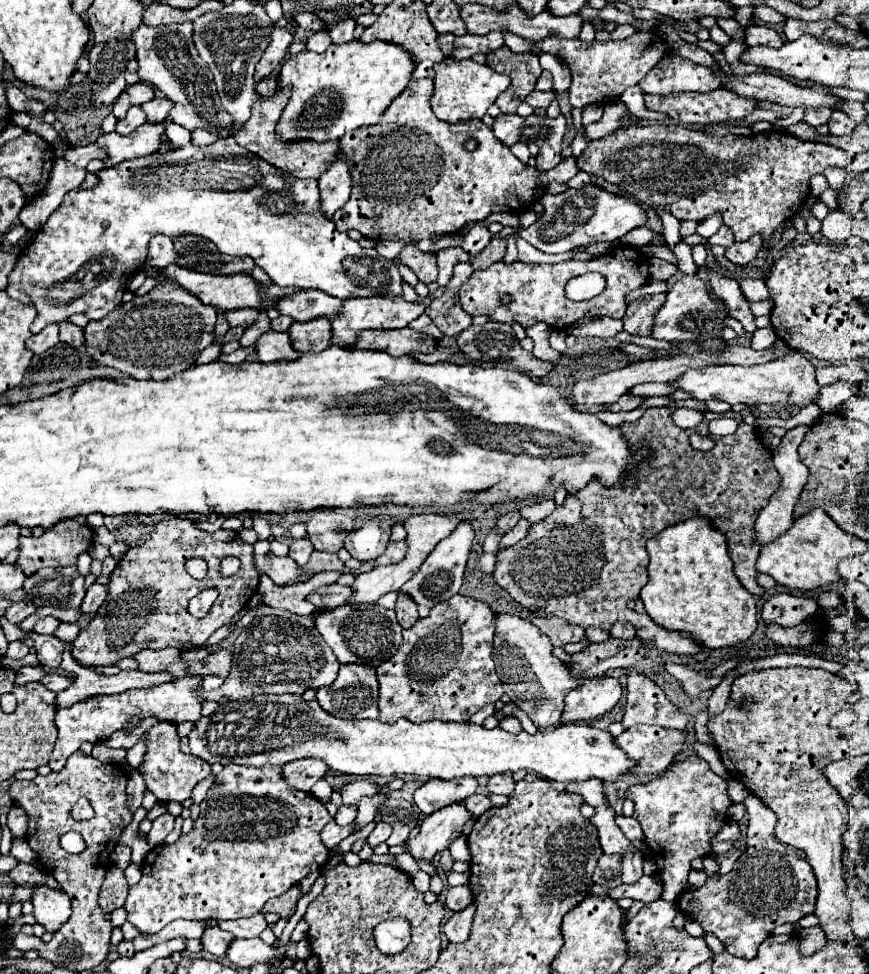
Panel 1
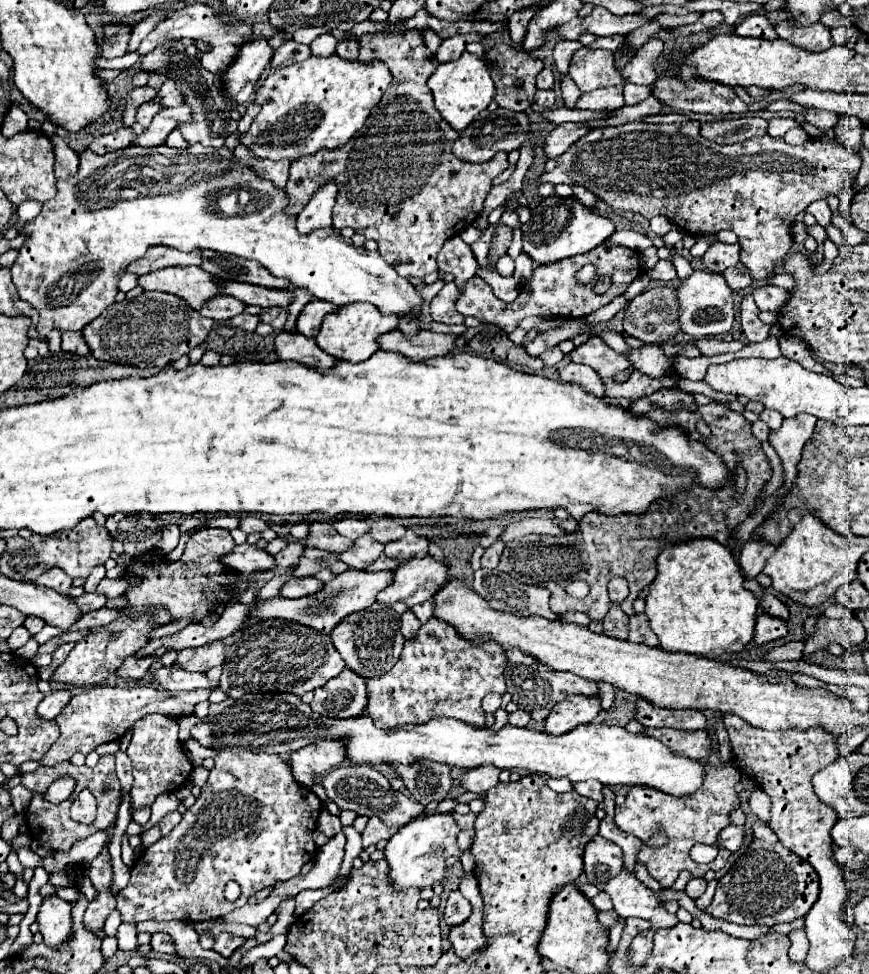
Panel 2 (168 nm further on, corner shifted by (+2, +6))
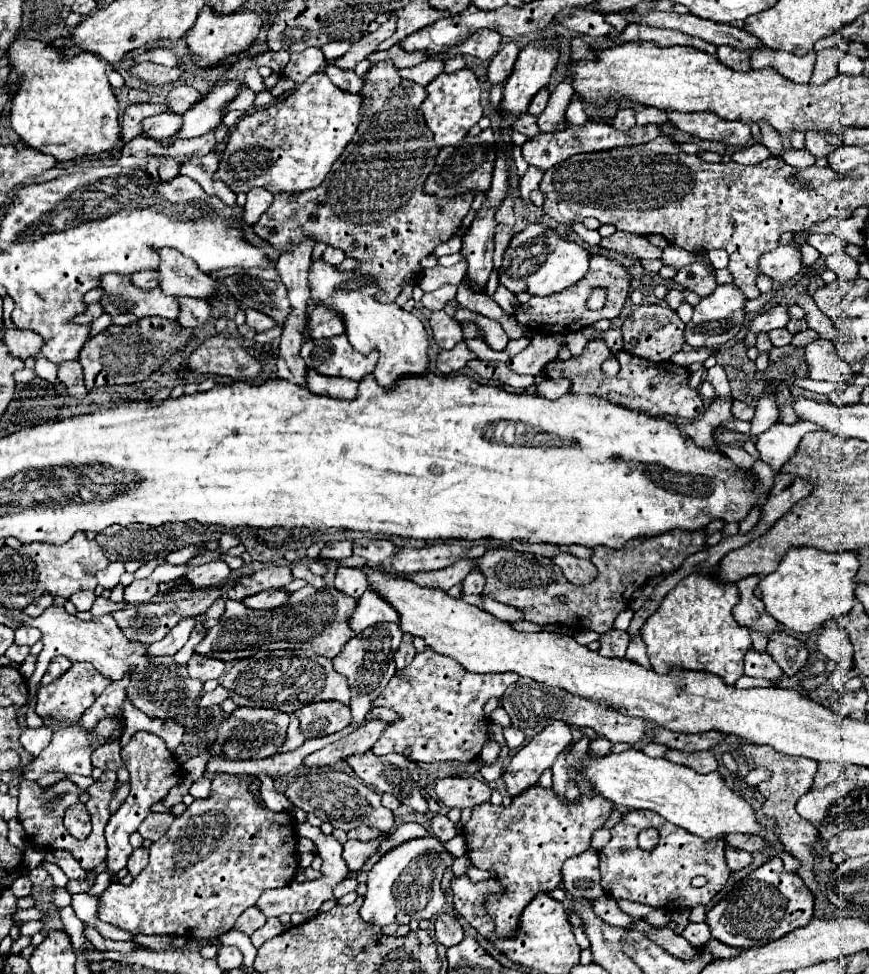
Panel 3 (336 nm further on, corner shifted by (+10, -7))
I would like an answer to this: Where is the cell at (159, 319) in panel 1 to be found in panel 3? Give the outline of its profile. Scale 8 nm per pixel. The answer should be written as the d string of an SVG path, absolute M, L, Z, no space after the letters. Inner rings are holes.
M145 317L127 327L111 325L107 331L91 337L79 353L79 363L85 373L85 387L87 391L91 391L103 385L131 385L137 381L145 381L189 339L191 329L185 329L177 321L161 317Z

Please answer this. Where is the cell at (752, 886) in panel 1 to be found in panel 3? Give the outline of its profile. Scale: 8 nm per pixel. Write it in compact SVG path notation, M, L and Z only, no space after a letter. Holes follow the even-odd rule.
M773 857L753 871L753 881L741 881L727 897L707 911L711 935L729 947L757 947L781 939L793 929L805 927L813 915L813 893L799 875L787 873L783 861Z

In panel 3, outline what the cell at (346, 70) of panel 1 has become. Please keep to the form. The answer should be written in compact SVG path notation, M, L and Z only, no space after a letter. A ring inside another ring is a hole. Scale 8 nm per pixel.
M313 73L285 101L251 111L237 123L215 177L233 193L263 187L273 195L295 195L319 187L359 127L361 101L361 95L335 87L325 73Z

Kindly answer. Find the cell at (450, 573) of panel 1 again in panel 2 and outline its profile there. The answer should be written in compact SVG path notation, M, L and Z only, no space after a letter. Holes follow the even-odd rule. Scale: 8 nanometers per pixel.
M433 556L413 558L395 570L395 580L377 596L377 602L393 604L405 602L407 606L433 600L437 590L449 582L449 566Z

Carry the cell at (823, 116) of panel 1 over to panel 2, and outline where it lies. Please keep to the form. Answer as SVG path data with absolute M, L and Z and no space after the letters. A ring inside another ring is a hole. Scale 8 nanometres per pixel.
M809 108L807 114L805 114L805 120L819 126L819 128L833 128L835 122L837 122L837 114L835 112L829 112L829 110L815 110L815 108Z

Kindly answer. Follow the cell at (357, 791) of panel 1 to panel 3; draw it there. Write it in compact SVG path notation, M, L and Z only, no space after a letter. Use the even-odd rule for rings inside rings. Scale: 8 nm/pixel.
M329 767L309 769L301 777L297 777L285 789L285 797L293 807L303 809L305 813L315 813L321 821L329 821L335 829L351 831L359 825L375 827L385 833L393 829L393 813L381 805L381 795L367 787L359 777L351 777L341 771L333 771Z

